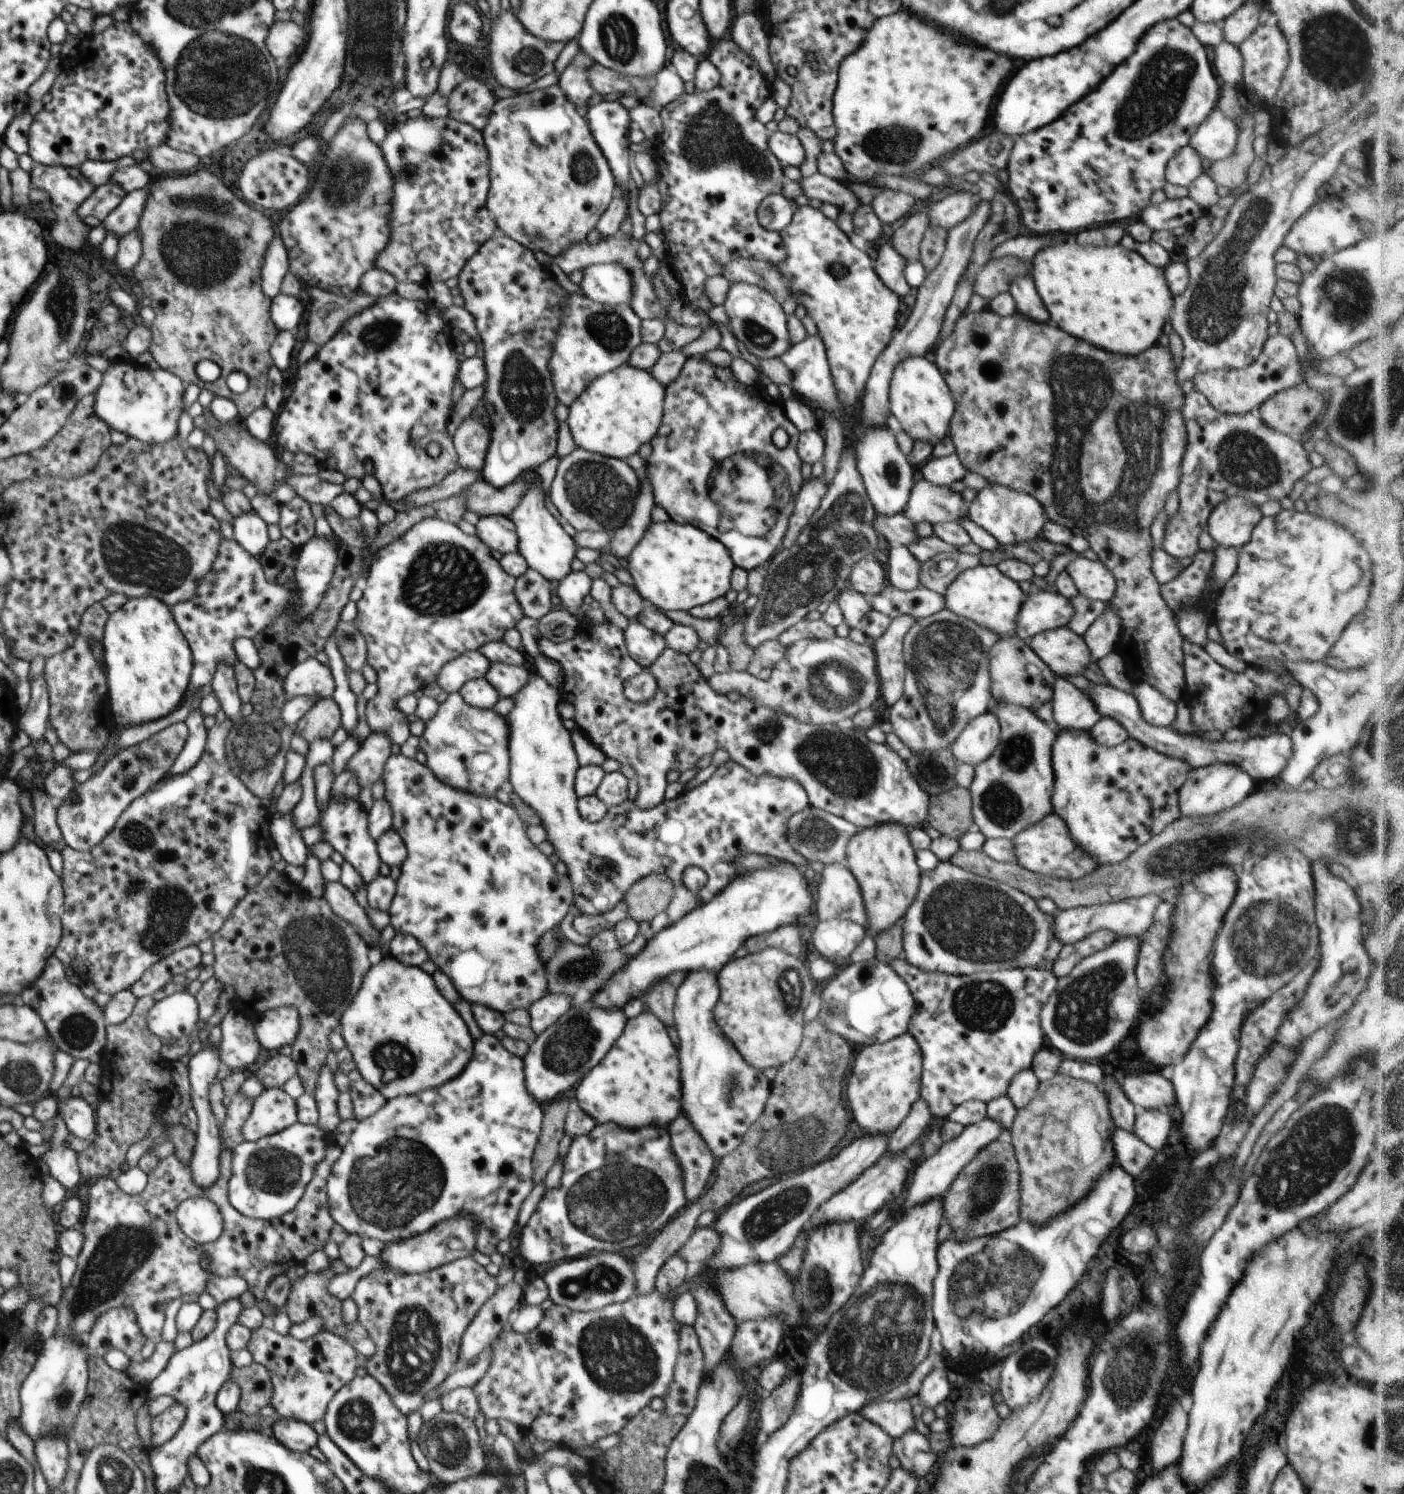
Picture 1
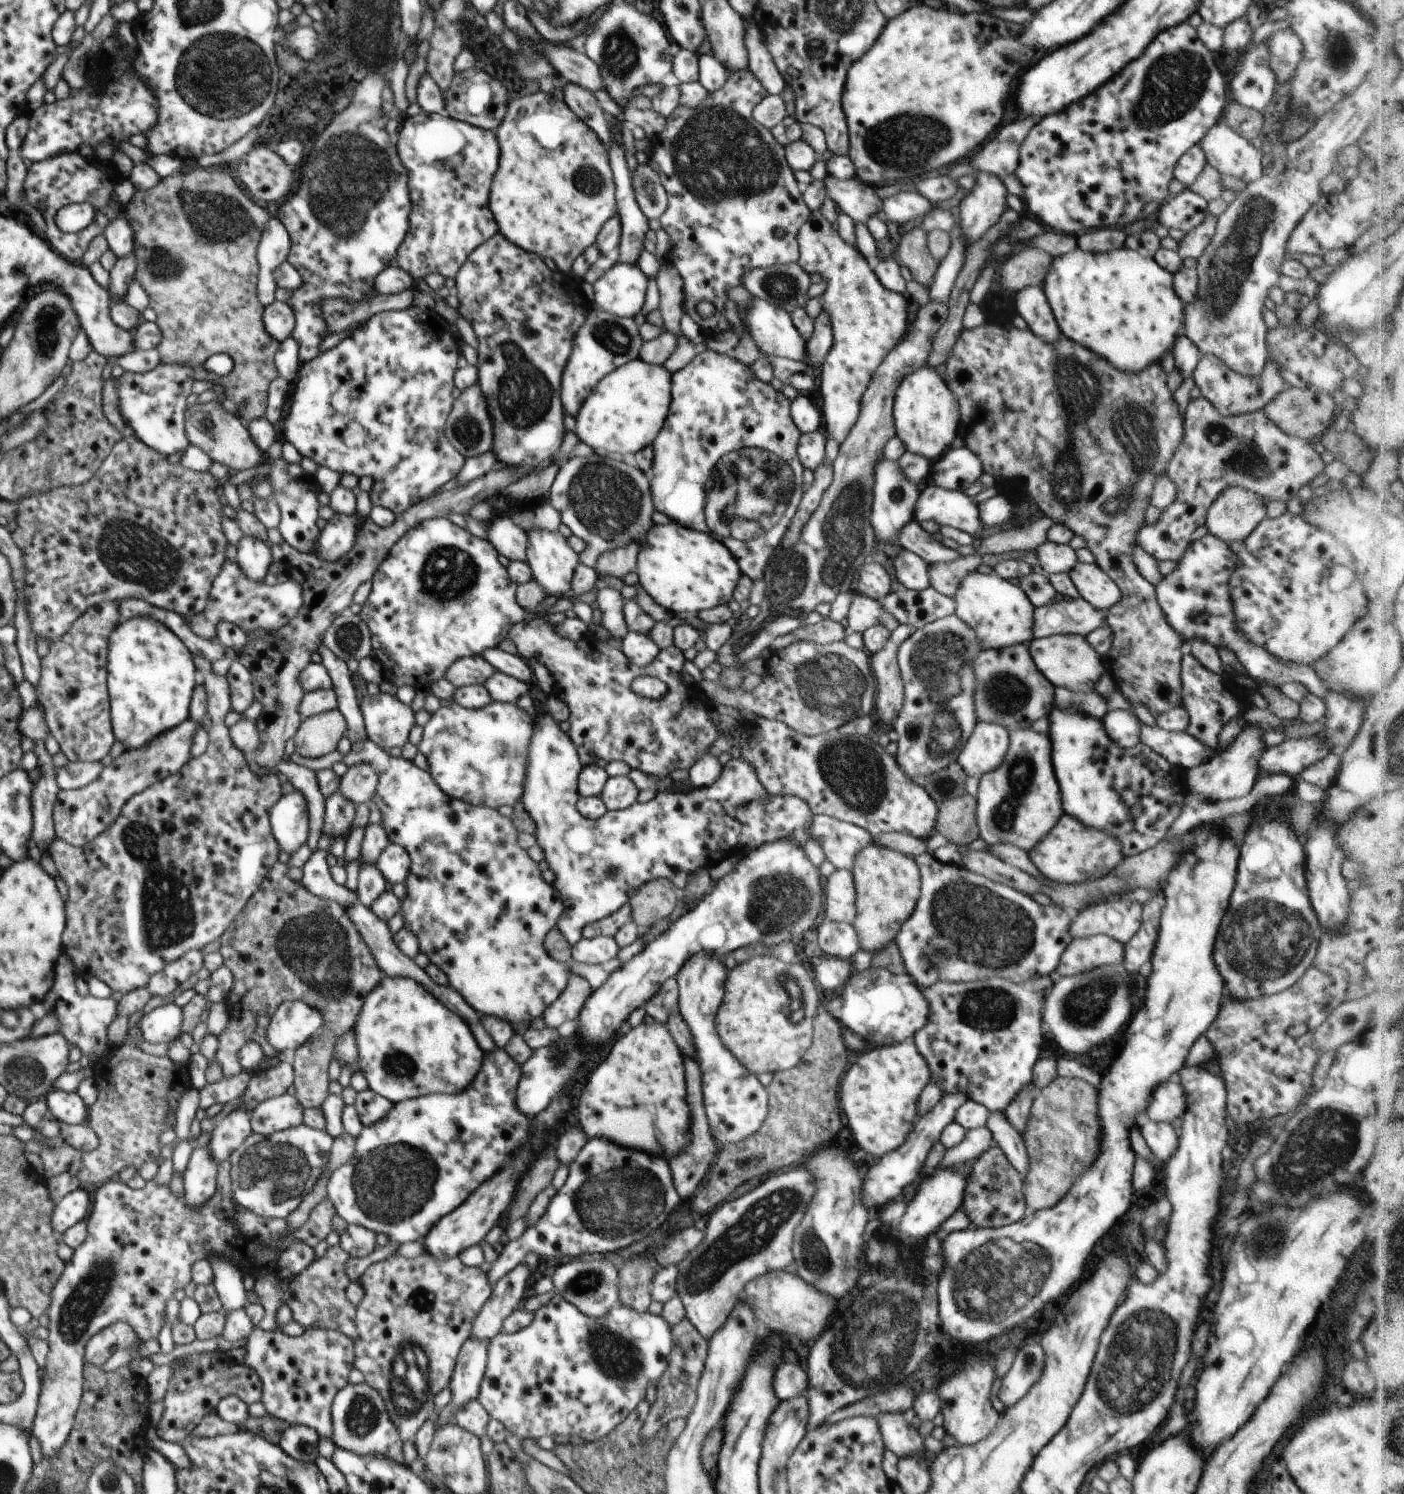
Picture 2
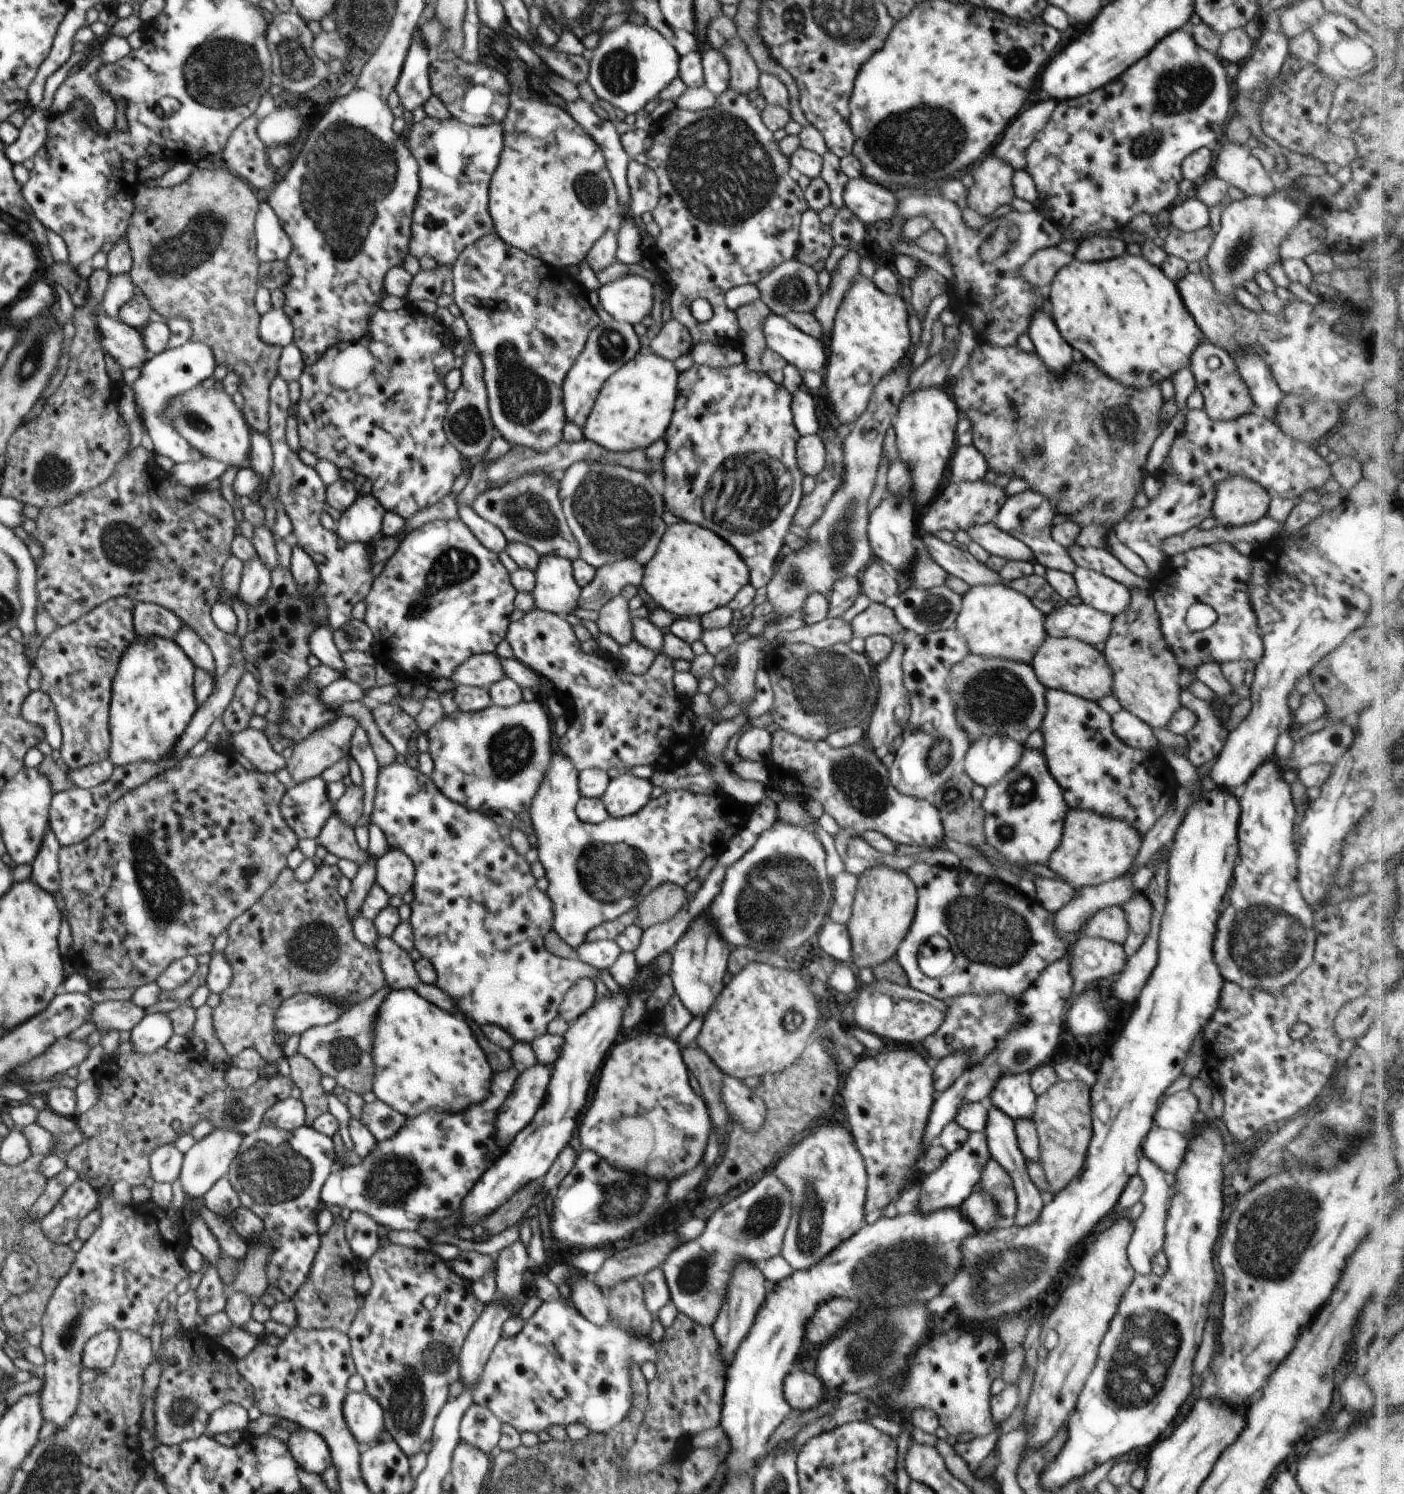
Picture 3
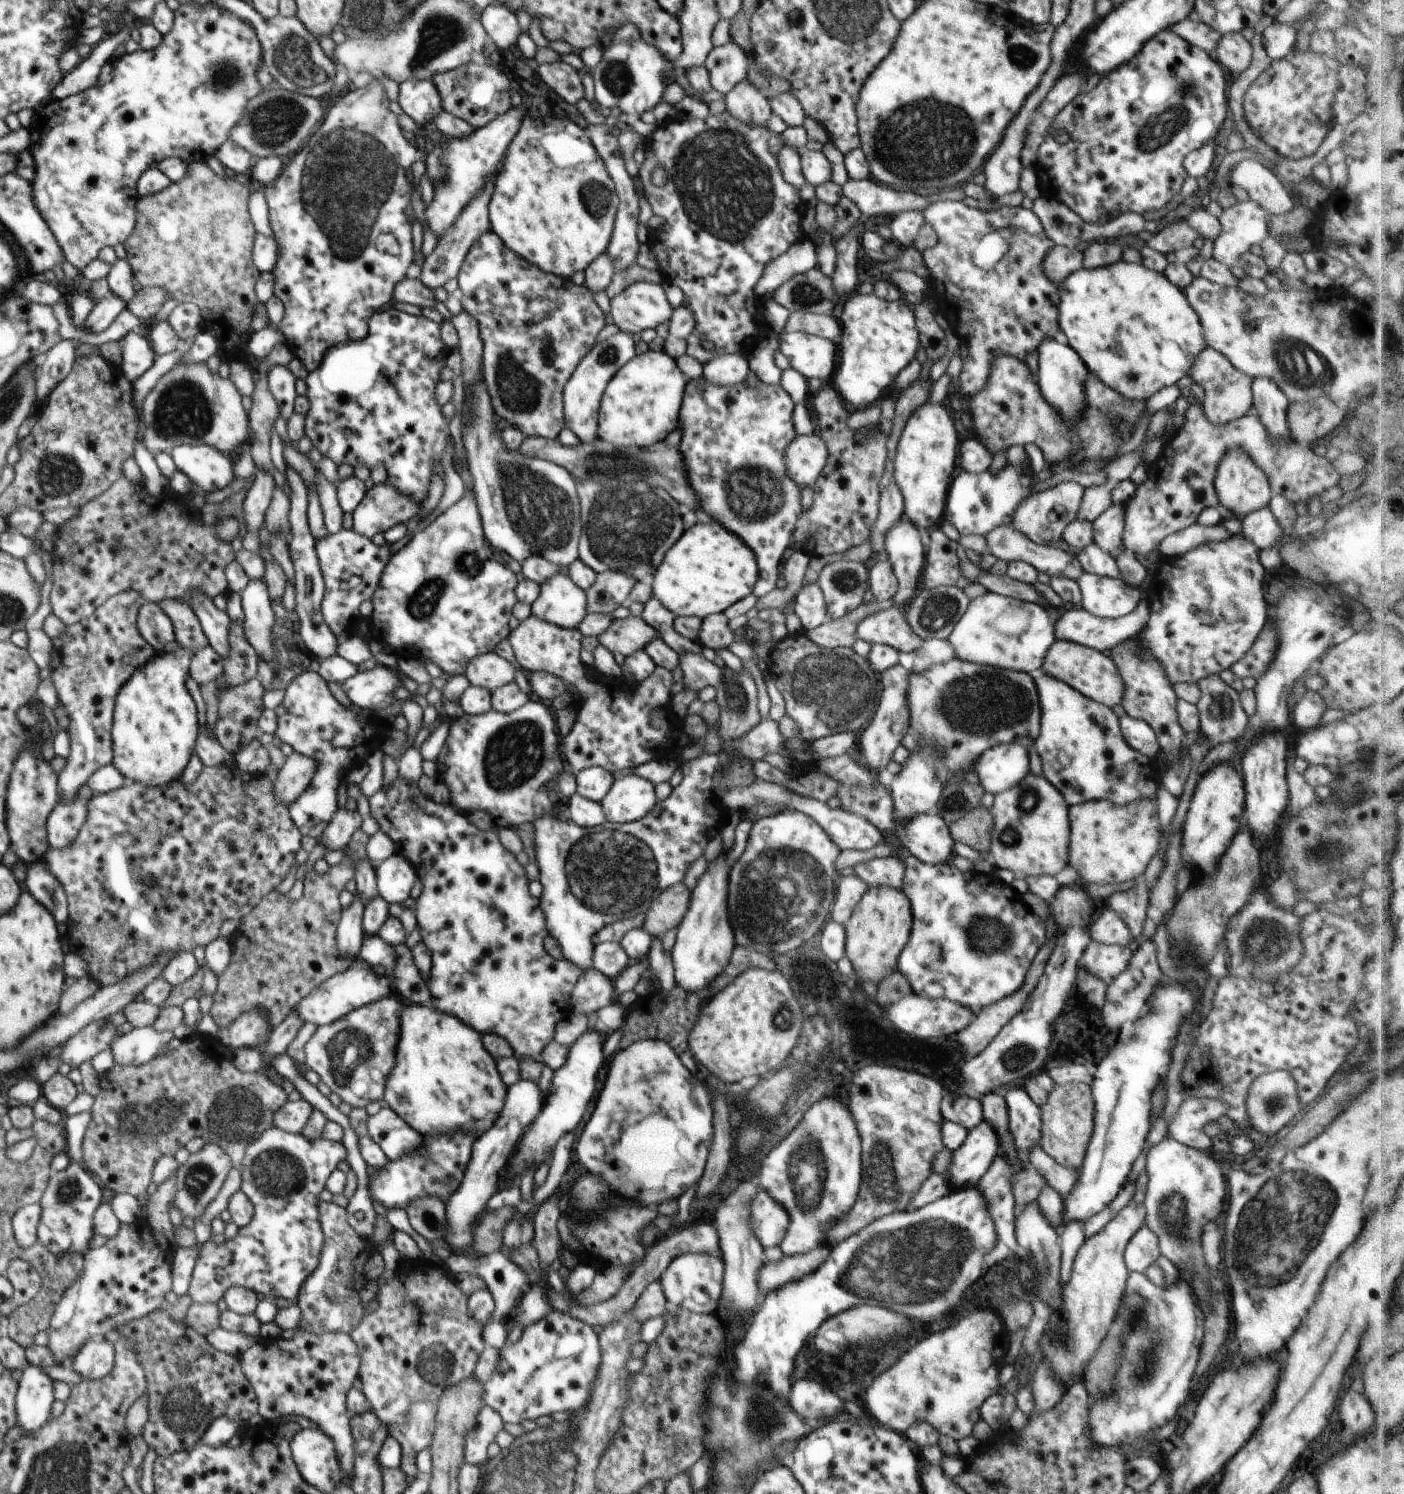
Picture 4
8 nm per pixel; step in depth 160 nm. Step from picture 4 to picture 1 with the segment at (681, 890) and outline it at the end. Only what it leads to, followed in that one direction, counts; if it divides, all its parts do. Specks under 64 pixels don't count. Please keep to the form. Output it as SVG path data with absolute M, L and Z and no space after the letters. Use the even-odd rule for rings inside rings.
M652 873L638 882L635 882L624 895L623 900L626 901L628 914L637 923L642 920L651 921L656 914L664 912L675 893L675 884L666 876L660 873Z

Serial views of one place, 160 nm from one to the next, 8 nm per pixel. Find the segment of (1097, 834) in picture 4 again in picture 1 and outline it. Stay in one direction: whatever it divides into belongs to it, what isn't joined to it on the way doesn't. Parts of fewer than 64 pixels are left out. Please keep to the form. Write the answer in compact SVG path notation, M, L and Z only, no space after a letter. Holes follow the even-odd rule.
M1054 812L1044 817L1037 825L1020 831L1012 840L1015 844L1017 863L1035 873L1058 879L1079 879L1100 866L1073 841L1066 822Z

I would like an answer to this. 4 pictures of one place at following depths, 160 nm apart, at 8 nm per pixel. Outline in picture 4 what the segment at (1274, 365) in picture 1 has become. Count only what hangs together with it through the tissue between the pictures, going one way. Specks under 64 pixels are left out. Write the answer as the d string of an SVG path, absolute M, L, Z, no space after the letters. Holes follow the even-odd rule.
M1204 347L1204 350L1196 356L1189 374L1193 378L1193 382L1204 389L1205 397L1201 403L1205 418L1212 425L1227 425L1246 415L1248 409L1253 405L1251 389L1253 378L1236 370L1236 367L1221 352L1212 347Z

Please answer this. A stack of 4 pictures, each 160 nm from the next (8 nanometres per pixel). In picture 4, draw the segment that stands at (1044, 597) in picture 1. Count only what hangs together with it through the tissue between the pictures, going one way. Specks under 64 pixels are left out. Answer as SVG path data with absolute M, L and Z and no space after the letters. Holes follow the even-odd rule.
M1145 598L1141 599L1139 605L1131 613L1115 619L1100 618L1091 615L1080 606L1065 607L1060 618L1054 624L1055 637L1058 640L1072 641L1110 654L1119 644L1130 641L1140 634L1148 622L1150 613L1149 602Z

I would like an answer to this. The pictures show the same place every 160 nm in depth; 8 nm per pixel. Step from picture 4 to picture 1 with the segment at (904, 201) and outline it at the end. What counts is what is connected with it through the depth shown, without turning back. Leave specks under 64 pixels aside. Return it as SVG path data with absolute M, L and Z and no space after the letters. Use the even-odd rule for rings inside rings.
M816 172L800 182L804 195L808 198L818 198L823 203L834 204L840 211L852 214L862 203L850 187L842 181L824 176Z

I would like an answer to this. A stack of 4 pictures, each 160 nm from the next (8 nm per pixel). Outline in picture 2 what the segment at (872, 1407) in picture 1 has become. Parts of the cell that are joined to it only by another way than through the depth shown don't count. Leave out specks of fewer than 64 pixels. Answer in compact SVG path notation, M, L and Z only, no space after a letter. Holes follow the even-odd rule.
M881 1414L876 1420L886 1449L892 1450L899 1459L920 1457L927 1454L924 1438L910 1423L907 1424L903 1414Z

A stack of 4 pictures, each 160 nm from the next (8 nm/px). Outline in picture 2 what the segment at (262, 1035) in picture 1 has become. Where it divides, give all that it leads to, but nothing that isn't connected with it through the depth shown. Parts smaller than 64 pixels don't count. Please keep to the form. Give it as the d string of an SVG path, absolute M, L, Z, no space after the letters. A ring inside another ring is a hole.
M286 1000L267 1026L267 1039L278 1052L291 1054L324 1026L322 1014L302 1000Z

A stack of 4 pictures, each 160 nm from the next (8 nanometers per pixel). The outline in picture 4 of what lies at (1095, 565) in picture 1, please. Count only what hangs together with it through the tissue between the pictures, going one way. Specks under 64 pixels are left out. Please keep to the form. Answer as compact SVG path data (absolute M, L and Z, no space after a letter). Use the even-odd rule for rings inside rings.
M1084 572L1077 583L1081 590L1080 607L1100 618L1126 616L1144 598L1139 587L1125 583L1121 578L1113 579Z

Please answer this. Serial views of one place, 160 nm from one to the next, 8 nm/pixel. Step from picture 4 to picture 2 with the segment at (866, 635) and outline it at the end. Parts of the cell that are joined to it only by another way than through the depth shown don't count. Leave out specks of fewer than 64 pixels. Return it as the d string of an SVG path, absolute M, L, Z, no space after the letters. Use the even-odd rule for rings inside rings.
M855 591L846 622L849 631L860 634L874 625L884 625L886 628L896 625L895 618L884 610L879 601Z

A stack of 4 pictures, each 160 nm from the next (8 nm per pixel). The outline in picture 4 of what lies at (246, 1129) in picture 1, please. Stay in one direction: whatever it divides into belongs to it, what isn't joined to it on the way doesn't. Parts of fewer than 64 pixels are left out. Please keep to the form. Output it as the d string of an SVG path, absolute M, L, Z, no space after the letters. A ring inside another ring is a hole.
M302 1097L296 1101L286 1101L286 1104L274 1113L273 1126L300 1135L313 1110L313 1106Z

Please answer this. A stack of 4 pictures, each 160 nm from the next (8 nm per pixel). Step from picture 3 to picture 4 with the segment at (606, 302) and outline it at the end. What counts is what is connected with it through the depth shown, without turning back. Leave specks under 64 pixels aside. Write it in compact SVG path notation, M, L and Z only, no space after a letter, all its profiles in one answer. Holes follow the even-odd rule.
M635 282L611 301L613 324L629 335L669 322L673 308L662 284Z

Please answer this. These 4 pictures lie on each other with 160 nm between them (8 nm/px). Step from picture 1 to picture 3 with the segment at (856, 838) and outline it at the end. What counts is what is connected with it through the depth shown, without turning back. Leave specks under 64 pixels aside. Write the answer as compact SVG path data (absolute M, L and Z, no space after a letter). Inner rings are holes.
M879 865L866 869L858 878L852 914L846 924L852 945L851 965L856 971L872 969L894 958L908 934L917 907L916 885L904 871Z

